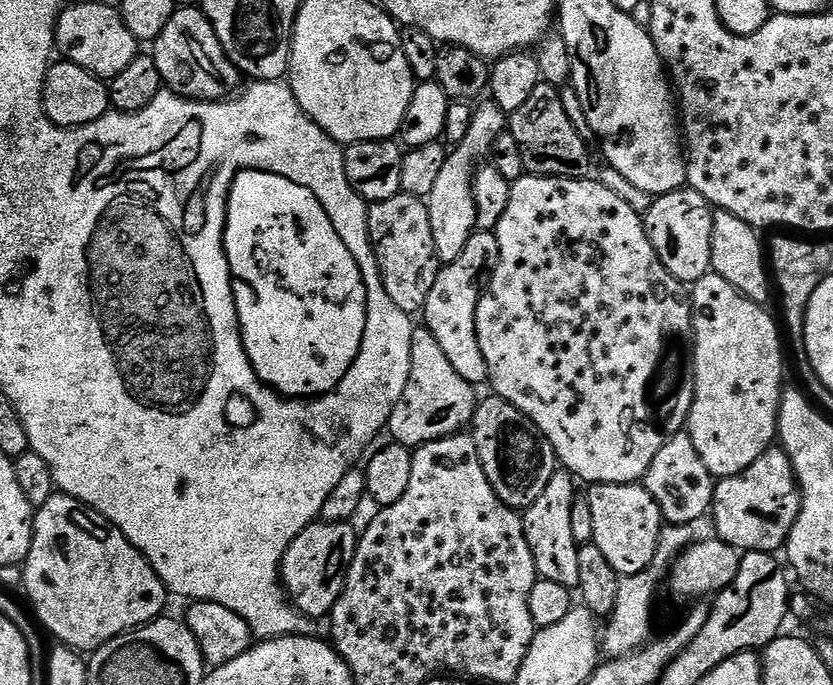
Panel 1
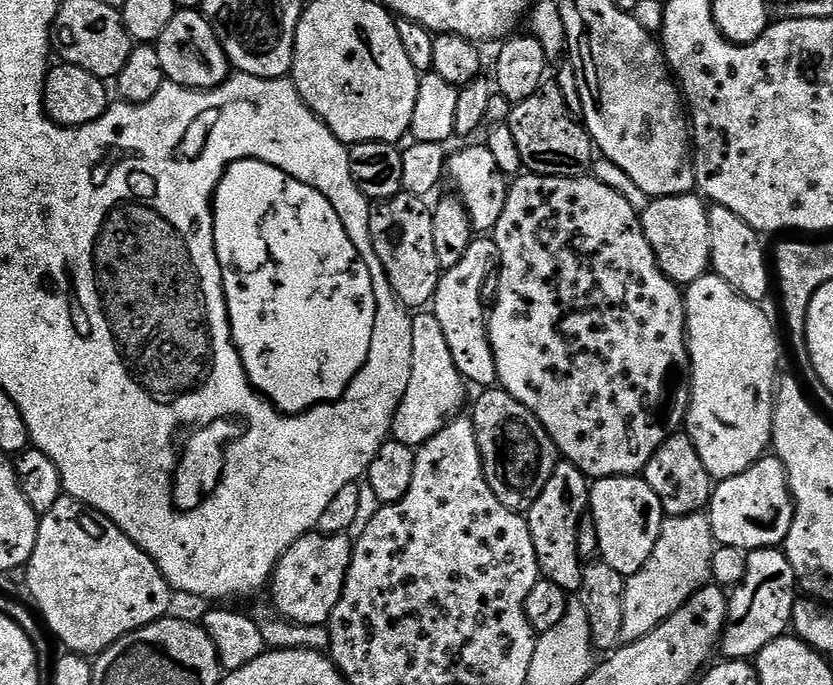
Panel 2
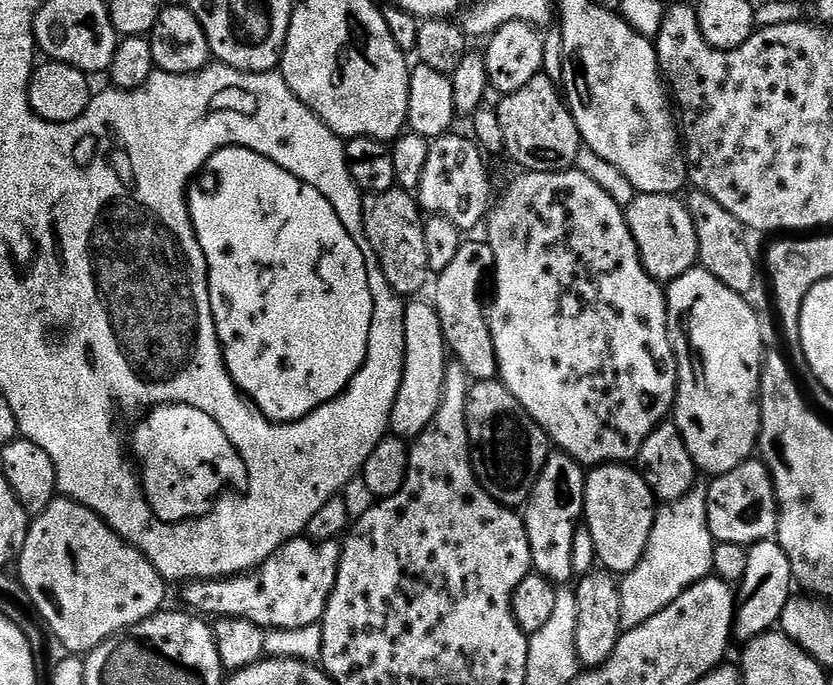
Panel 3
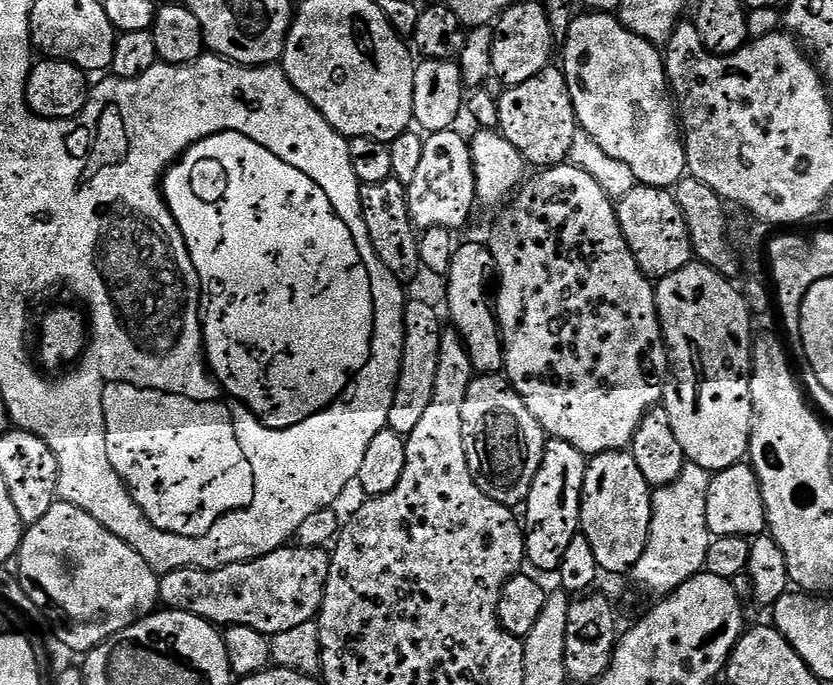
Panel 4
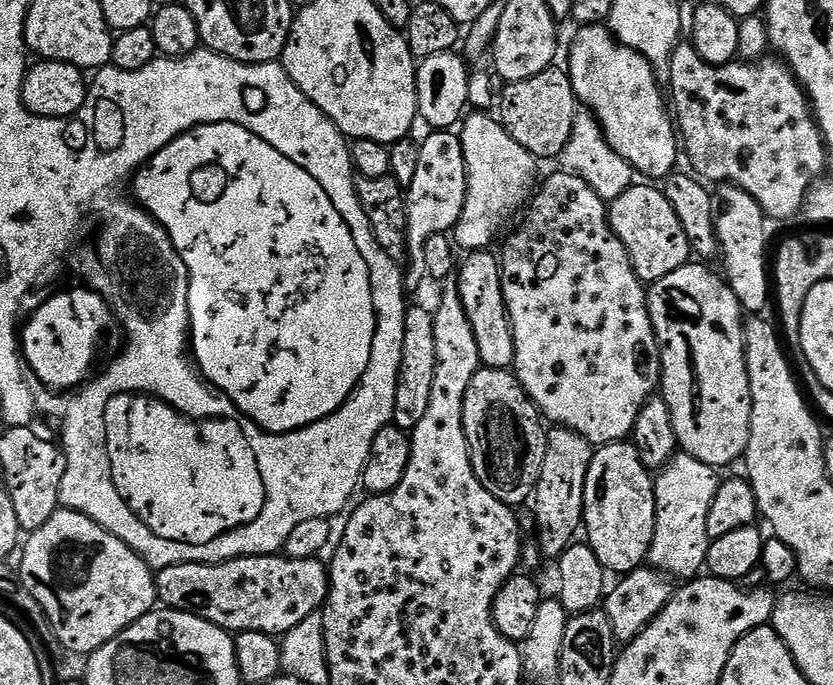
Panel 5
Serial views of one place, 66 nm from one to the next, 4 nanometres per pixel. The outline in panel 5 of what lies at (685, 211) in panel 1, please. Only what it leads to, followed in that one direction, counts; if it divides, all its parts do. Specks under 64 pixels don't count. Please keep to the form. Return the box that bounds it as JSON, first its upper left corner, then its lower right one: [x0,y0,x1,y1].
[608,182,693,286]

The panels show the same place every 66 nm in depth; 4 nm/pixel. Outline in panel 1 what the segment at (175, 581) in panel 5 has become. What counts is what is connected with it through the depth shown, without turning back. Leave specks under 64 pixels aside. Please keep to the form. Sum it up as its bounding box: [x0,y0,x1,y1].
[282,522,358,618]

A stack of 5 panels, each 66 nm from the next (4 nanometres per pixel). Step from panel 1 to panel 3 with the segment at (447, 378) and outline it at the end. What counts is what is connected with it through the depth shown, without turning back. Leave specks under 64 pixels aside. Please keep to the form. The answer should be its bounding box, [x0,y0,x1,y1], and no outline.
[391,298,450,438]

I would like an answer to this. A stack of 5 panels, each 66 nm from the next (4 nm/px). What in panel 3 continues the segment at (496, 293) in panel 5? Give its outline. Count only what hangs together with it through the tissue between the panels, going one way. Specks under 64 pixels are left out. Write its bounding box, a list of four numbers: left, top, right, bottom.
[434,239,498,381]

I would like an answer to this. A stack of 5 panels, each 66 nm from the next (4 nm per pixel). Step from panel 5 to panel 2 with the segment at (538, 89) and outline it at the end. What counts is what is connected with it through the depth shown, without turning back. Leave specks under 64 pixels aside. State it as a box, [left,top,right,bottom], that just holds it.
[506,87,593,176]

